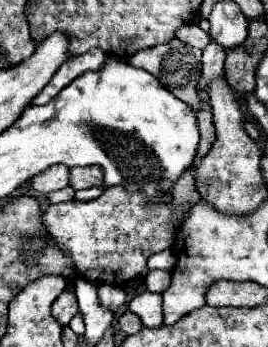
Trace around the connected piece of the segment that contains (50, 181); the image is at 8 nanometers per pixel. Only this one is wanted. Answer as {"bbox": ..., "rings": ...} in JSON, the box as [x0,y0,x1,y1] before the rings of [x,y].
{"bbox":[30,164,68,194],"rings":[[[56,164],[56,166],[40,172],[38,176],[30,178],[30,186],[36,192],[42,192],[42,194],[48,194],[48,192],[54,192],[54,190],[66,188],[68,186],[68,166]]]}

